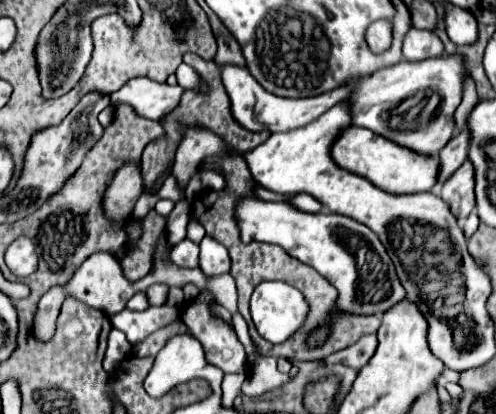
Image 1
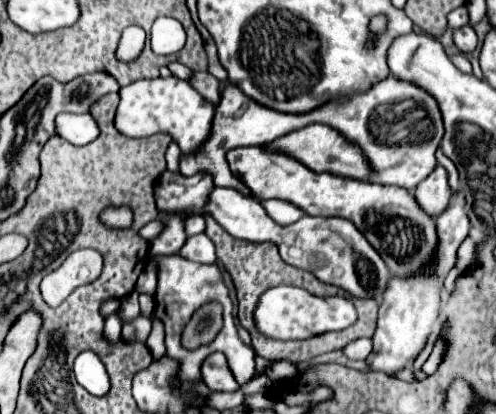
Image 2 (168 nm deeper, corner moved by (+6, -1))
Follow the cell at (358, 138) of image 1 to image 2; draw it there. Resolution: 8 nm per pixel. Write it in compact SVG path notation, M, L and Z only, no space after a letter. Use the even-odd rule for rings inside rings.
M308 124L304 128L292 130L268 144L262 144L262 148L270 150L270 152L286 152L290 158L298 160L300 164L304 164L306 168L310 168L312 172L330 172L336 176L346 176L346 178L358 178L358 180L366 180L370 174L370 166L366 164L366 158L362 154L362 150L358 150L356 144L346 142L346 138L342 134L338 134L338 130L326 126L326 124Z

